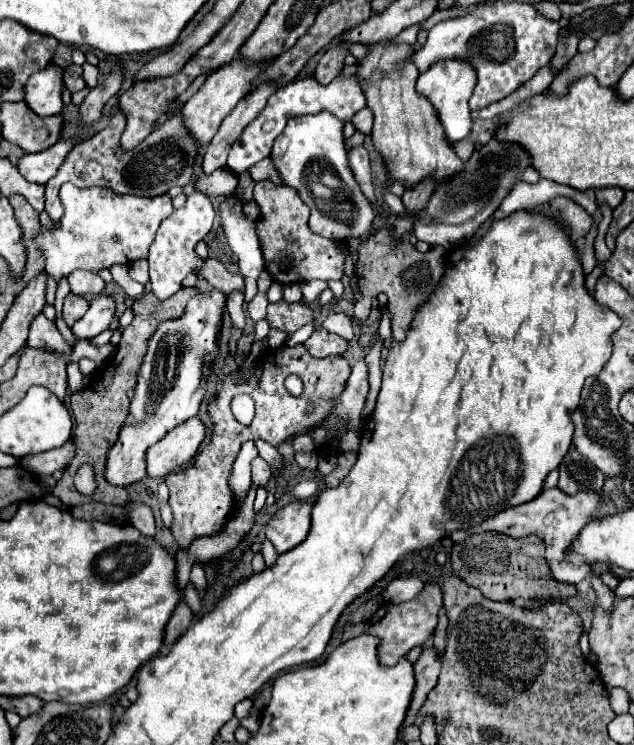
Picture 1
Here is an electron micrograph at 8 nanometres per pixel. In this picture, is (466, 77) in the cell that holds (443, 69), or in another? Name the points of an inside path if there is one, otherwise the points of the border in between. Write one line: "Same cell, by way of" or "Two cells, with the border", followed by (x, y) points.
Same cell, by way of (459, 86)

